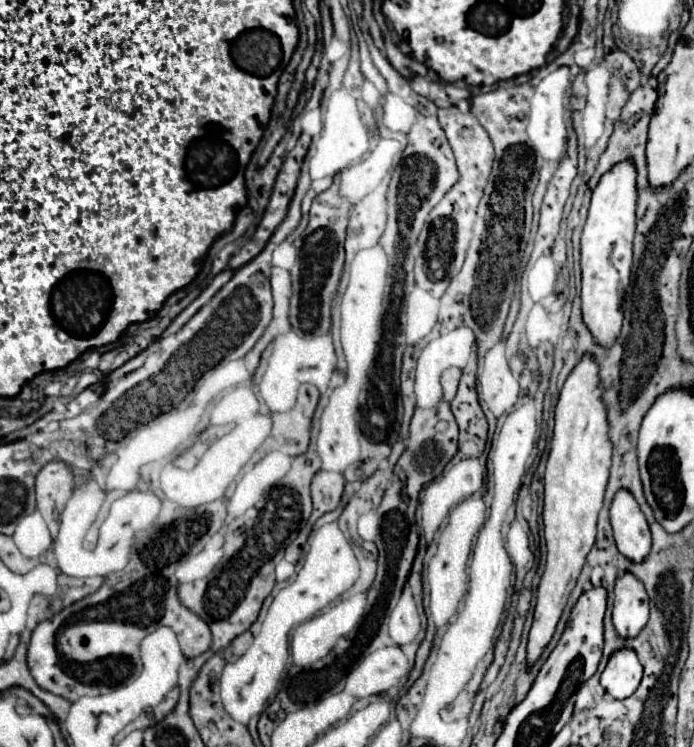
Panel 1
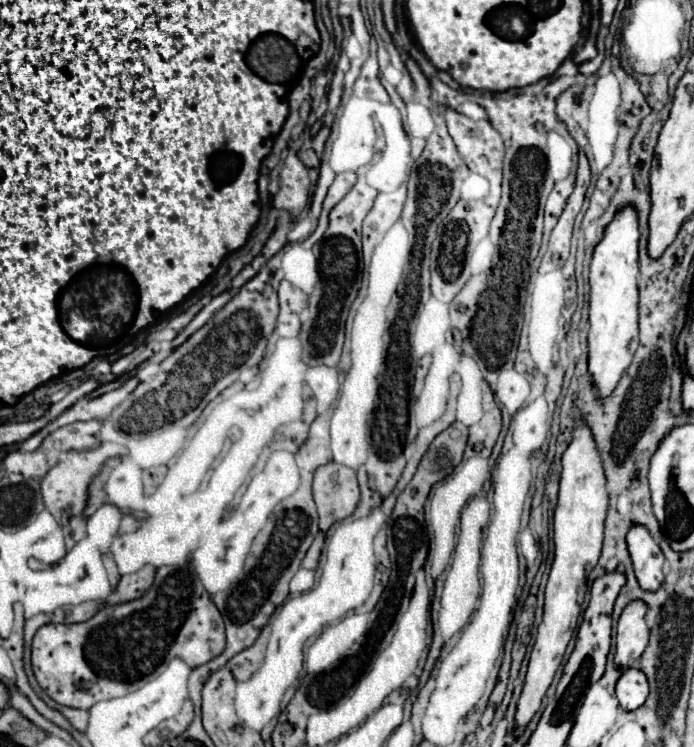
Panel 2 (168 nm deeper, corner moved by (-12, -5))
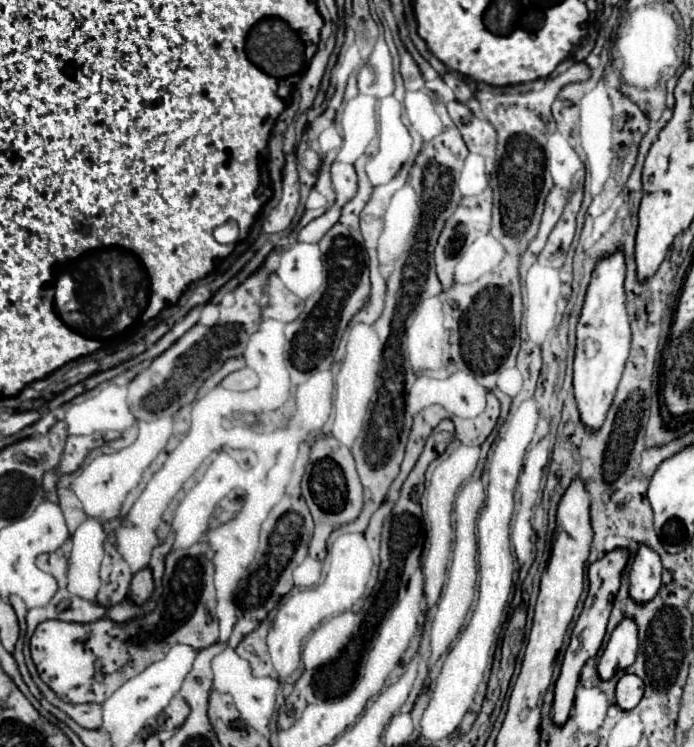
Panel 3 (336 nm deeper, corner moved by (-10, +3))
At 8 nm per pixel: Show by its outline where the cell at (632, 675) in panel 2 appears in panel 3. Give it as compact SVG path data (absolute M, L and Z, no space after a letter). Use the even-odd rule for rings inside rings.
M624 674L616 686L616 704L622 710L632 710L644 694L644 682L634 674Z

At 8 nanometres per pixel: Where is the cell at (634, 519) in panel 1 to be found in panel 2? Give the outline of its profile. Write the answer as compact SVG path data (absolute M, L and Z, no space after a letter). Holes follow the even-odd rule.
M632 524L626 536L626 544L628 544L628 552L640 586L644 590L660 588L664 580L664 574L662 574L664 554L660 546L654 542L654 538L650 536L648 528L642 524Z

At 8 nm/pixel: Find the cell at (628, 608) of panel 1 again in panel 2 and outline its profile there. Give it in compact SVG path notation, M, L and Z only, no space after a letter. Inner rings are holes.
M632 600L620 620L616 630L616 664L620 668L632 666L648 646L650 628L646 624L648 604L642 600Z

